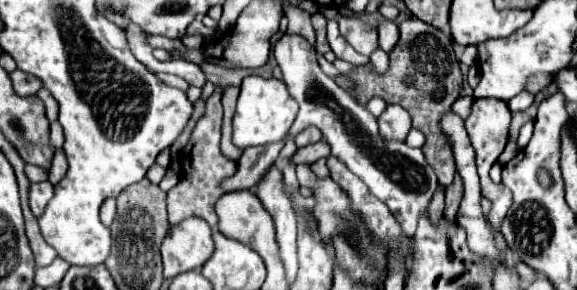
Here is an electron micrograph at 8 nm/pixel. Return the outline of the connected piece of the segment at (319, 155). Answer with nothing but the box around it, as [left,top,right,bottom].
[290,139,330,165]

